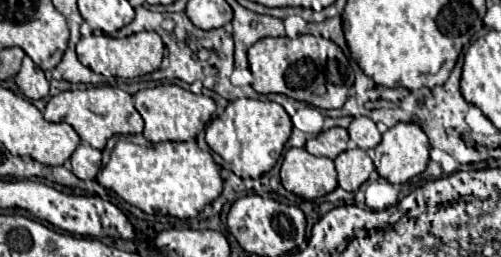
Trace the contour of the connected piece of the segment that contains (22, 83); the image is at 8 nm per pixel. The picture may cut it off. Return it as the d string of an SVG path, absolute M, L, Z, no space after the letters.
M27 55L22 60L22 68L20 68L18 76L16 76L16 84L32 100L44 98L48 94L48 90L50 90L50 84L46 80L44 72Z

